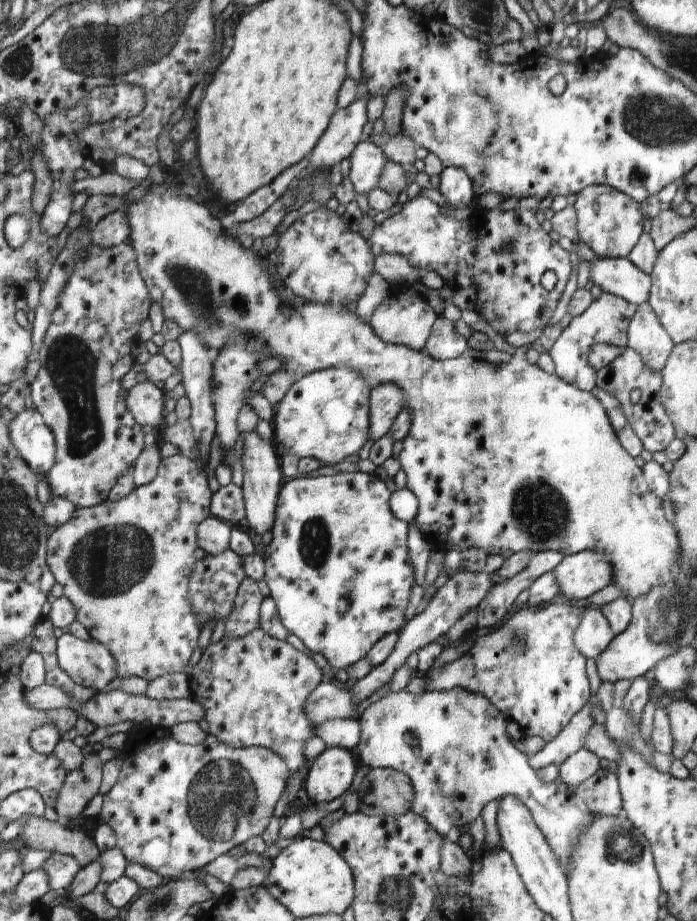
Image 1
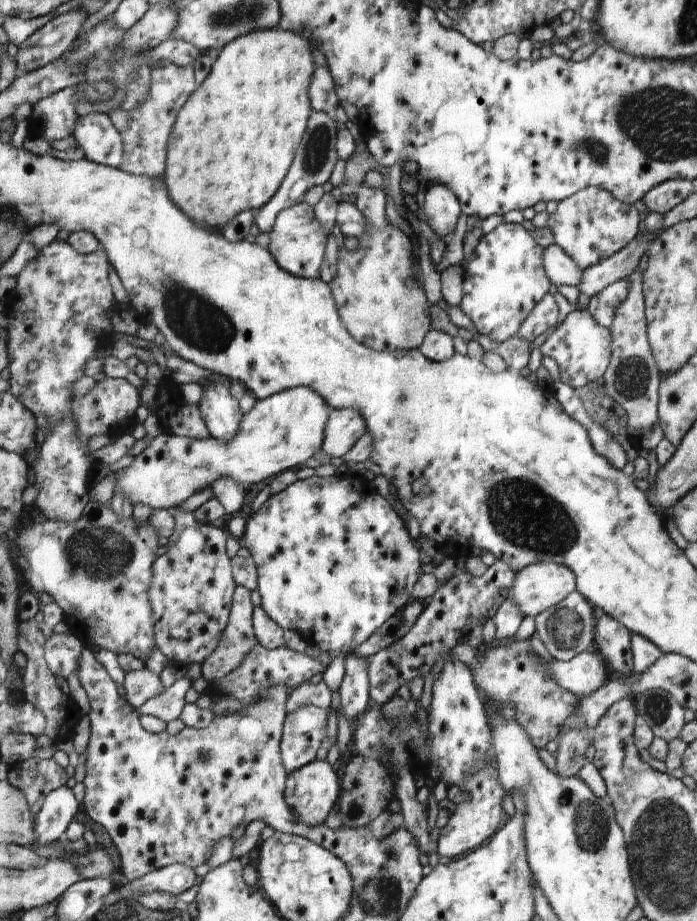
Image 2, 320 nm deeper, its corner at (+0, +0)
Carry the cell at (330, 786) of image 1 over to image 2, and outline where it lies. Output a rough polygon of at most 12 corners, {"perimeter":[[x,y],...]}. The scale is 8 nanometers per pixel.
{"perimeter":[[314,760],[288,774],[285,798],[308,826],[324,824],[340,782]]}

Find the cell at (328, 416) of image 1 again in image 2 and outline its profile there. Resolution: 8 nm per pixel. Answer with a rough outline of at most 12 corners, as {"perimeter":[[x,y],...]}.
{"perimeter":[[312,387],[243,413],[238,436],[163,430],[117,472],[133,506],[174,510],[220,477],[244,487],[322,450]]}

